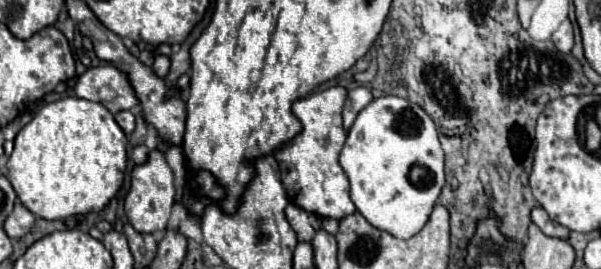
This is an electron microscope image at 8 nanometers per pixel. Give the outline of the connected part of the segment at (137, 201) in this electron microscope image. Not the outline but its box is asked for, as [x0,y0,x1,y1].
[125,149,175,233]

